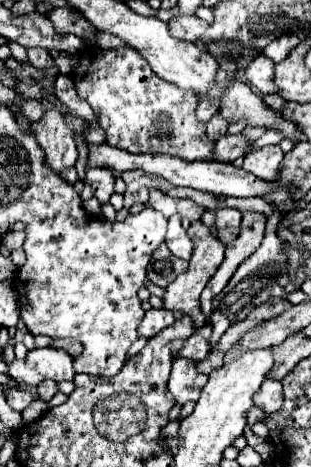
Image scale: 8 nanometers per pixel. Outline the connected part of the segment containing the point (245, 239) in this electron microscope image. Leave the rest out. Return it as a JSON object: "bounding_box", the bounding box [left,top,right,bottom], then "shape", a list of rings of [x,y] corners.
{"bounding_box":[200,212,266,322],"shape":[[[244,212],[242,224],[240,224],[240,236],[236,240],[232,240],[230,244],[226,244],[226,258],[220,264],[220,268],[216,270],[216,274],[210,278],[208,286],[204,288],[204,292],[200,296],[202,314],[204,314],[206,322],[210,322],[212,298],[228,284],[228,280],[232,278],[232,272],[236,272],[236,268],[260,246],[262,238],[264,238],[264,226],[266,226],[264,214]]]}

